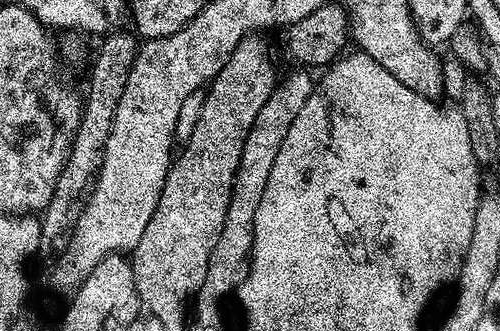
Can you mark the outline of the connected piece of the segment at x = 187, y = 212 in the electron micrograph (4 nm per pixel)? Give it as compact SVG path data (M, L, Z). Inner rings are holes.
M250 34L241 40L219 70L219 74L209 81L201 102L199 118L188 140L184 141L182 148L185 149L178 156L176 153L175 159L170 163L155 212L151 214L151 222L147 222L143 238L139 238L136 248L131 253L135 300L145 308L188 309L198 289L203 286L208 259L211 258L212 248L220 237L229 200L232 198L233 180L236 178L236 168L239 166L244 140L248 131L252 129L259 110L267 102L279 80L279 73L273 69L273 60L269 57L269 44L263 37L261 34Z

